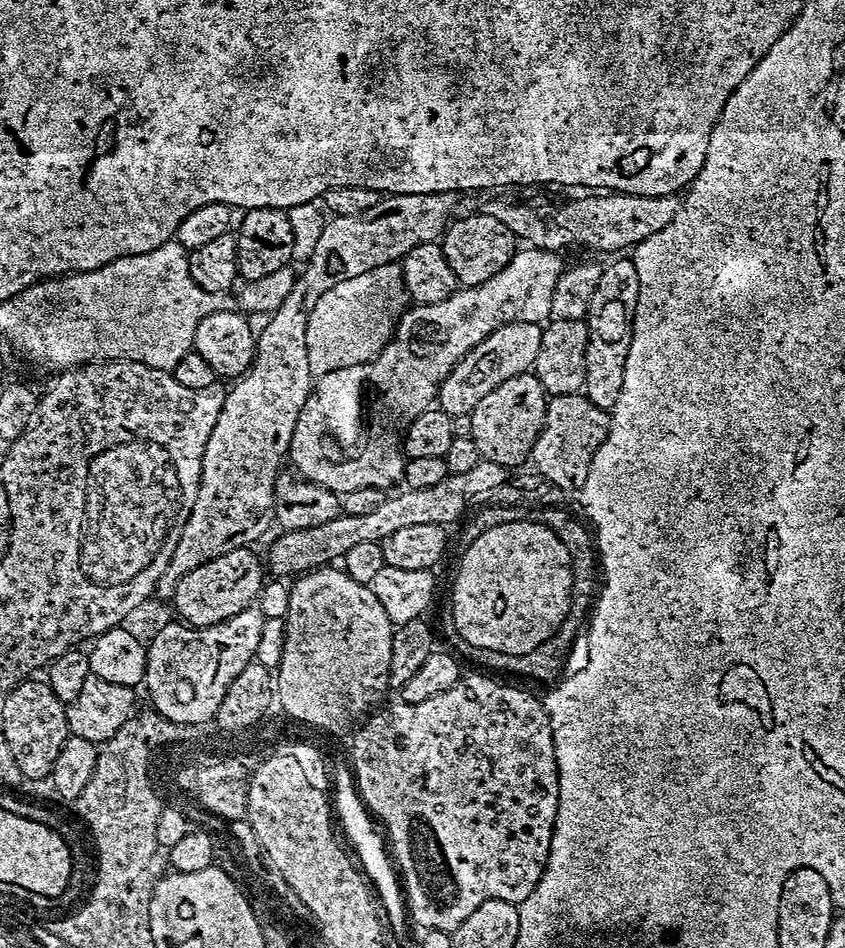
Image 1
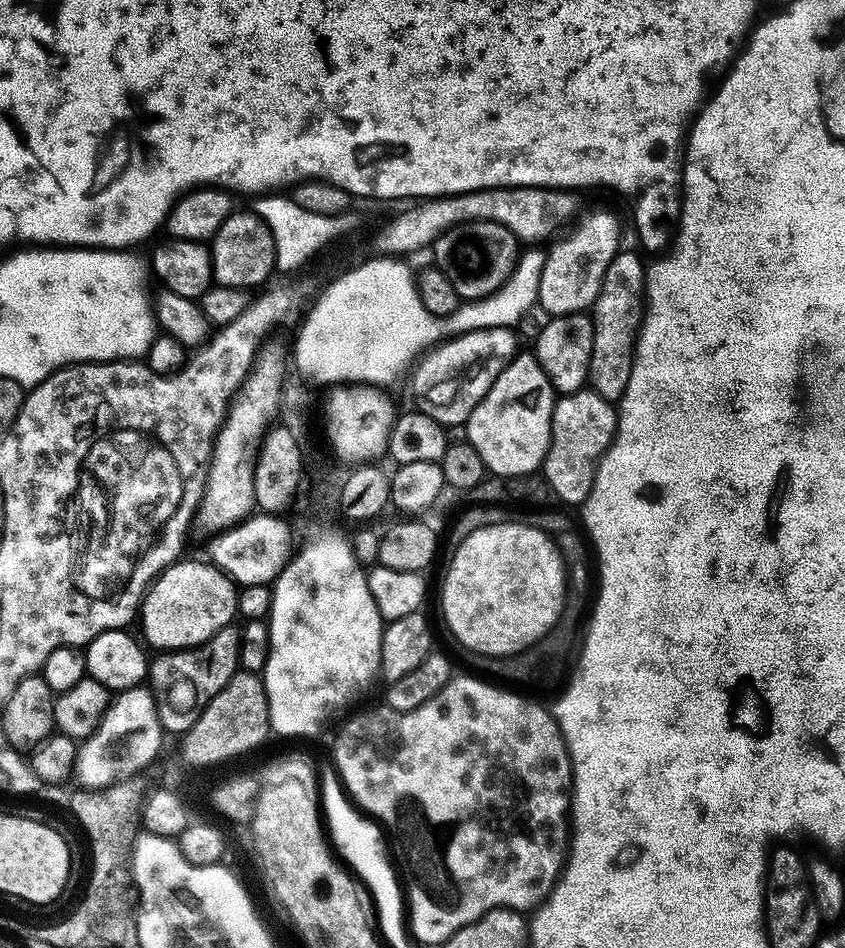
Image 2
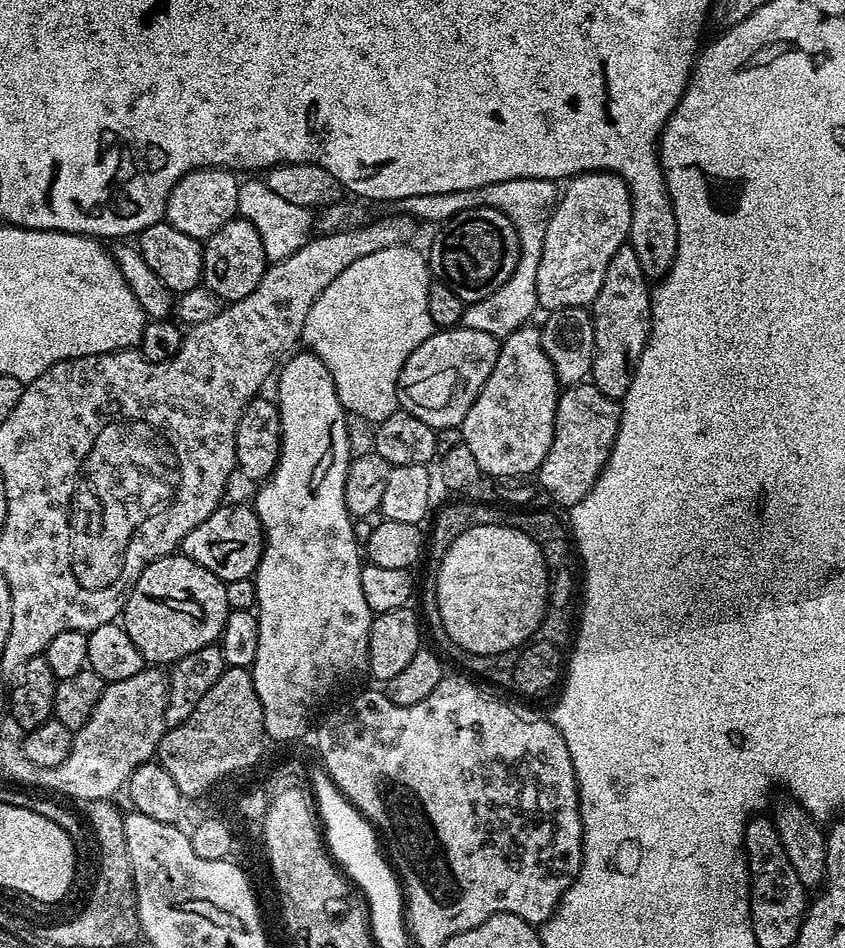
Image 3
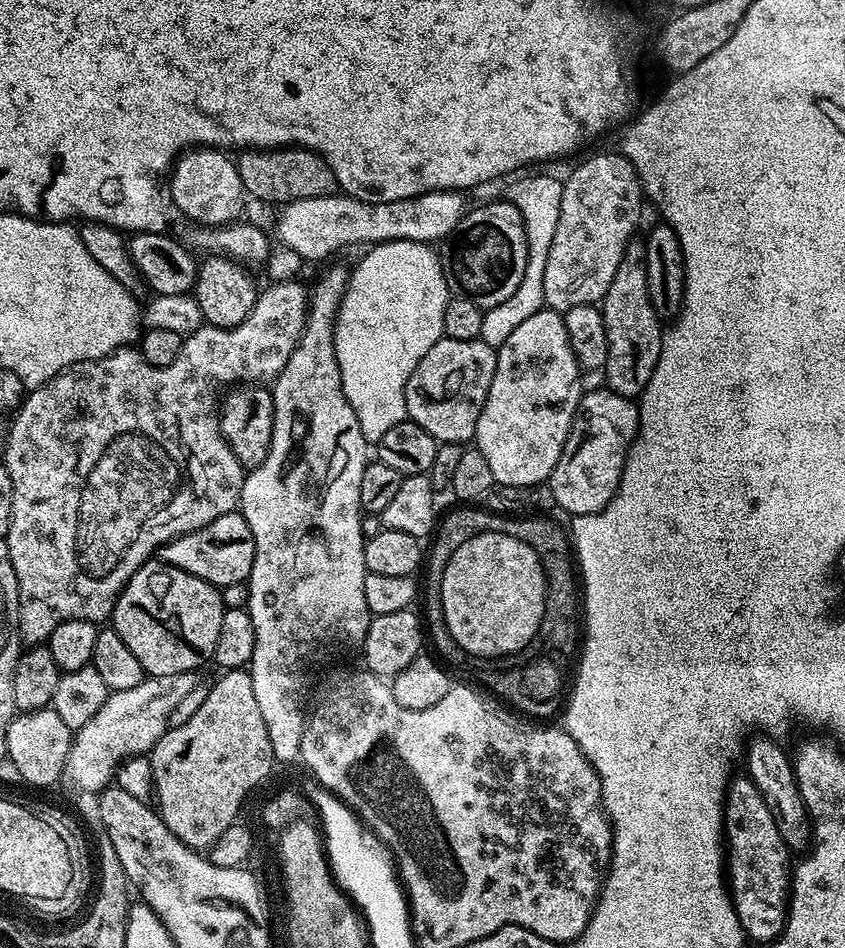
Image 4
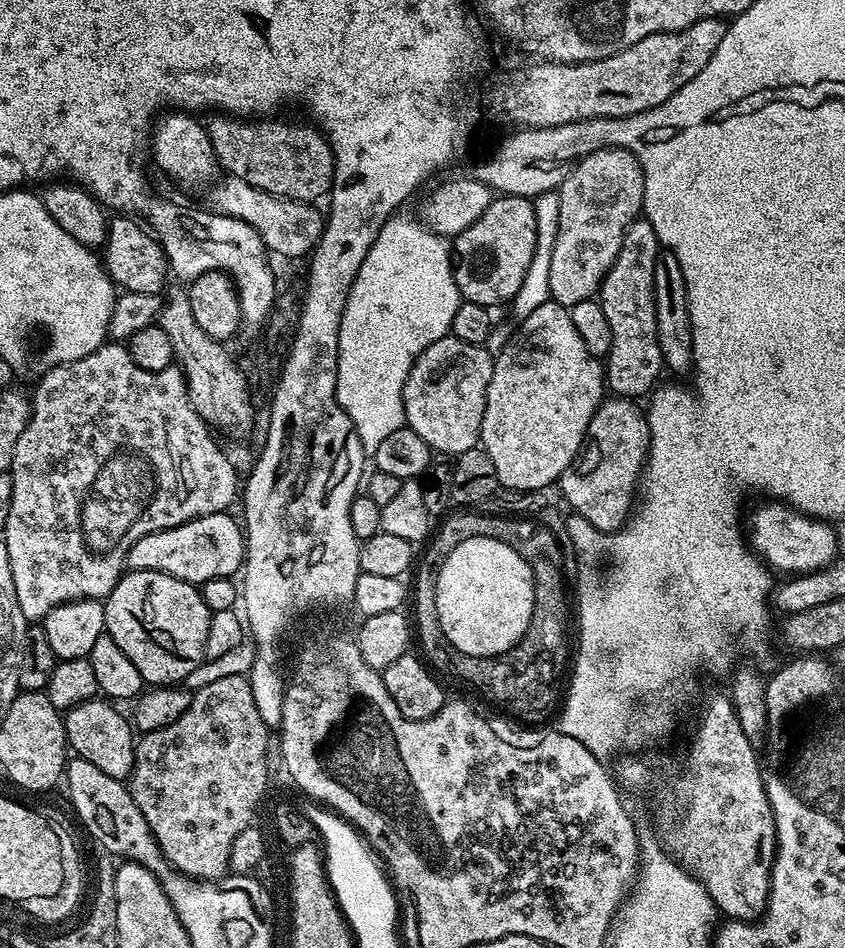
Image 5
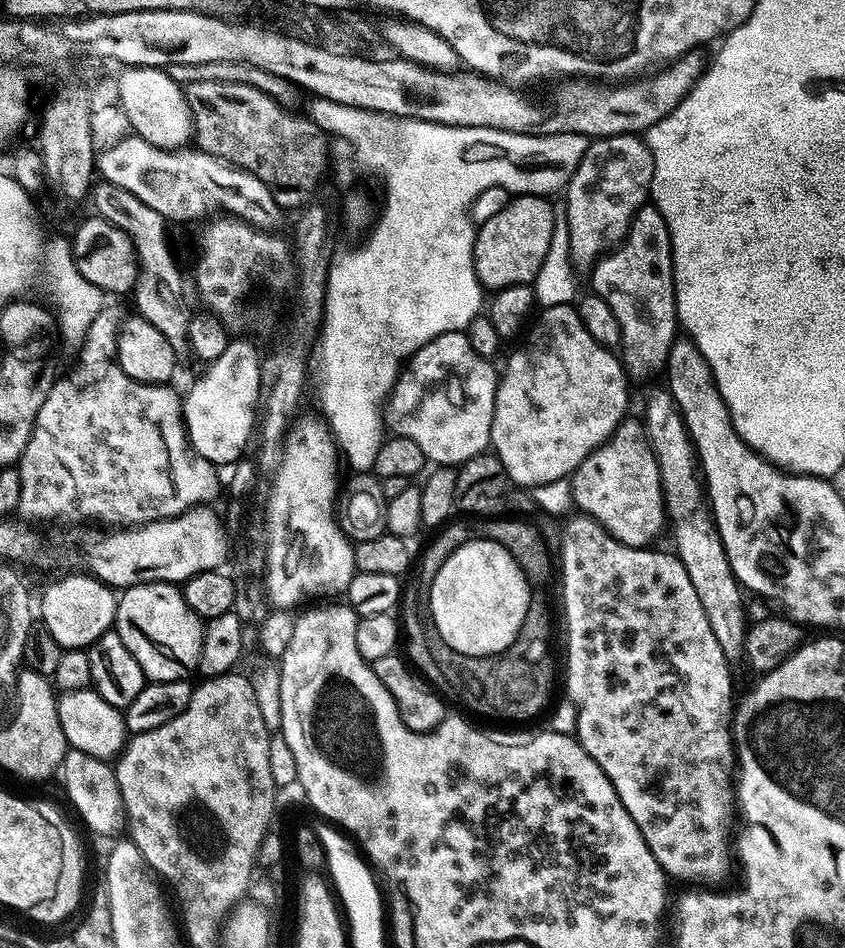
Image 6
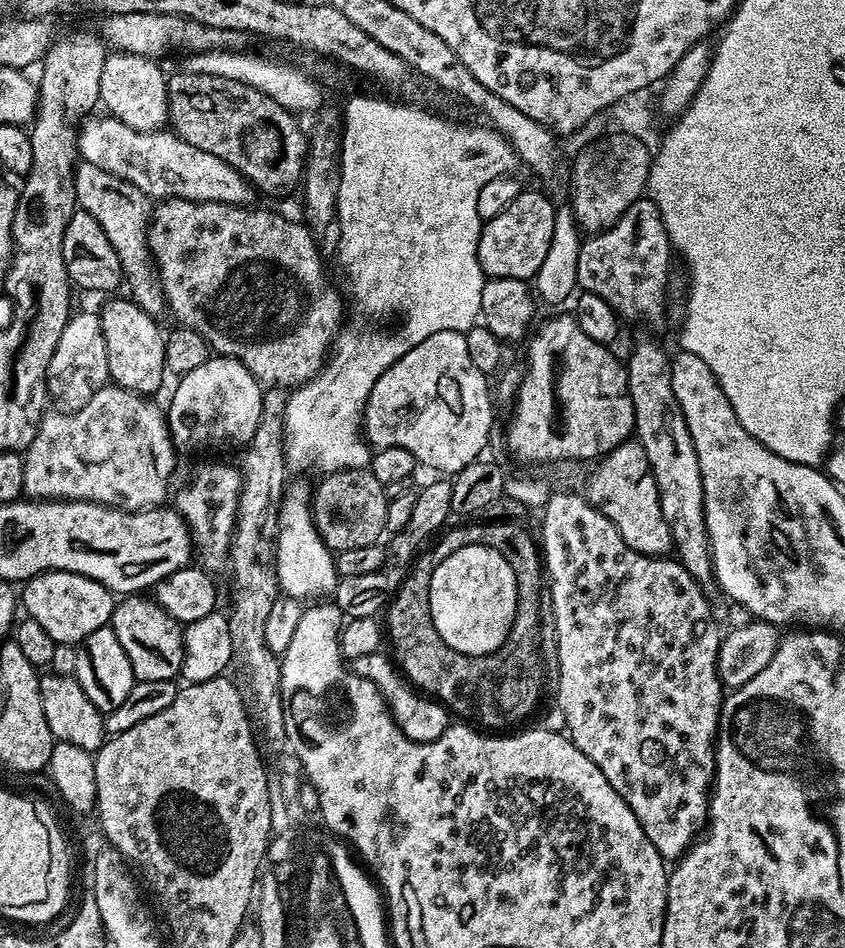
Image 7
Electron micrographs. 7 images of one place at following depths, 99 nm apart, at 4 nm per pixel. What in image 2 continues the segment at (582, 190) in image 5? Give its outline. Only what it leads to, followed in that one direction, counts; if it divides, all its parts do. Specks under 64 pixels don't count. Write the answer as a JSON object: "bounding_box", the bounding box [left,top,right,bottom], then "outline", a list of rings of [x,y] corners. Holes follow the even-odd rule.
{"bounding_box":[538,212,621,317],"outline":[[[596,212],[582,220],[570,236],[565,235],[556,242],[558,244],[551,245],[552,249],[547,249],[545,266],[541,270],[538,304],[540,308],[544,307],[548,311],[549,317],[591,309],[600,293],[606,266],[610,266],[616,253],[621,251],[620,224],[612,213]]]}

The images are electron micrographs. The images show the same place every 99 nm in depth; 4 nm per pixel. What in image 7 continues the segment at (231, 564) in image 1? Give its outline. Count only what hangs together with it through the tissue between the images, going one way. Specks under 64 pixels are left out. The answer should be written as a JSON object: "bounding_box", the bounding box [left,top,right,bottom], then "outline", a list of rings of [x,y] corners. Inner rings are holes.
{"bounding_box":[110,594,184,681],"outline":[[[128,594],[112,609],[110,627],[118,634],[126,658],[134,670],[137,681],[176,680],[184,657],[184,628],[155,599],[144,594]]]}

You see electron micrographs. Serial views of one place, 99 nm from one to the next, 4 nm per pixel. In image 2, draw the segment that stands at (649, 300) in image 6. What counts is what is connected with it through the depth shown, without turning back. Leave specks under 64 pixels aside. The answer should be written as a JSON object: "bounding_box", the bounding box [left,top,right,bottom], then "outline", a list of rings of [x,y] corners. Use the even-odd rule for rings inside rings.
{"bounding_box":[588,250,645,402],"outline":[[[627,250],[617,252],[610,266],[606,266],[600,293],[590,309],[594,346],[590,350],[588,384],[591,391],[613,402],[619,402],[624,397],[626,382],[630,382],[636,338],[640,331],[640,322],[644,319],[645,271],[645,261],[640,261],[634,253]]]}

